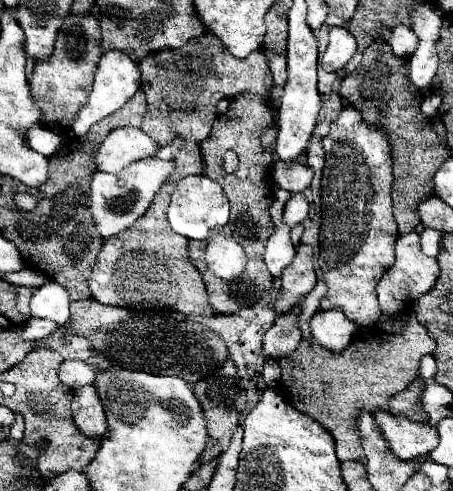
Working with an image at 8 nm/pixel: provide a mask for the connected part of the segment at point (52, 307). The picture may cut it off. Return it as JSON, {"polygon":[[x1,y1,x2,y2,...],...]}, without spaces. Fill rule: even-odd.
{"polygon":[[48,281,34,291,30,299,32,317,52,320,64,326,70,319,70,297,68,289,64,289,56,281]]}

